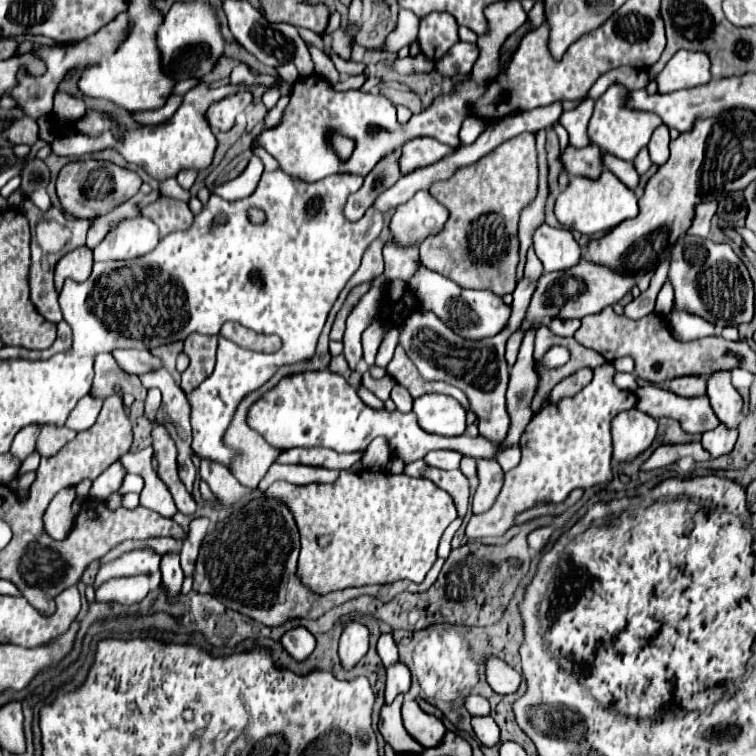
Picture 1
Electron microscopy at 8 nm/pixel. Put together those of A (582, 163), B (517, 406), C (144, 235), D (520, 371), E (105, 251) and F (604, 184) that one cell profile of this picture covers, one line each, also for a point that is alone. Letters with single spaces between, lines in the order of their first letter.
A
B D
C E
F

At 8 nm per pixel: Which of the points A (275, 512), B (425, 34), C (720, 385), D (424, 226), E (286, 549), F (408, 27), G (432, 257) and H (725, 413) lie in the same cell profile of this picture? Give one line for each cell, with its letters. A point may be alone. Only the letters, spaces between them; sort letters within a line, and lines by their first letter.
A E
B
C H
D
F
G

